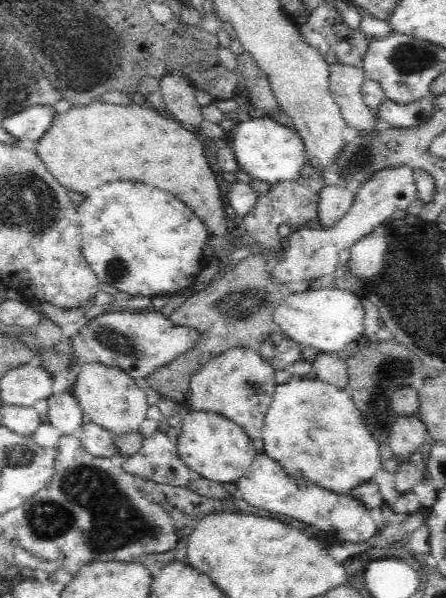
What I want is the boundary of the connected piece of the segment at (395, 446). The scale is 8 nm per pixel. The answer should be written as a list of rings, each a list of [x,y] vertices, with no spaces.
[[[418,412],[413,416],[399,416],[390,432],[387,445],[394,455],[393,458],[399,461],[420,450],[429,433],[427,424],[420,419]]]

